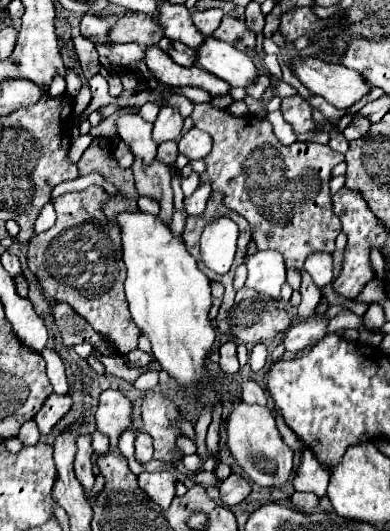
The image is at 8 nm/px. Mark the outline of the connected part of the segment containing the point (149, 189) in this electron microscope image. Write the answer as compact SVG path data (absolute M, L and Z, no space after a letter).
M135 158L131 170L133 170L133 176L135 176L135 188L137 188L139 196L157 198L159 204L161 204L159 218L167 224L173 210L175 210L173 208L173 190L171 190L169 168L159 160L153 160L149 166L145 166L141 162L141 158Z

